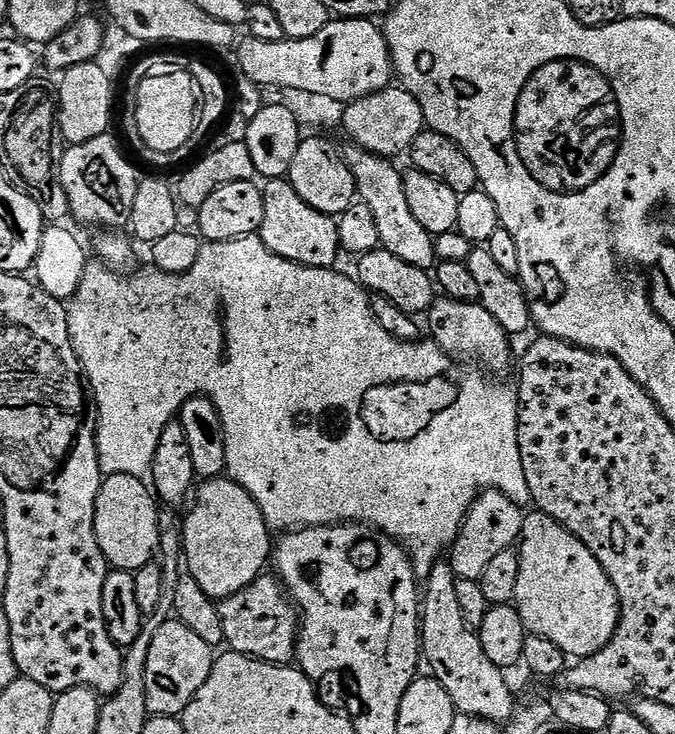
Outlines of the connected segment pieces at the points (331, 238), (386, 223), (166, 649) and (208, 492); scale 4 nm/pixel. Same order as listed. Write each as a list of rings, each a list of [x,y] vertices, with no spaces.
[[[287,178],[267,181],[262,191],[264,213],[258,234],[268,249],[278,254],[278,258],[298,262],[307,268],[333,267],[337,263],[335,260],[342,256],[336,220],[314,210],[314,206],[302,199]]]
[[[355,146],[345,147],[342,152],[345,162],[350,166],[356,183],[356,194],[359,203],[370,206],[374,214],[374,222],[378,226],[380,247],[385,248],[394,258],[402,258],[402,262],[410,262],[410,266],[418,266],[425,270],[435,269],[436,242],[414,219],[410,206],[406,202],[406,186],[404,185],[404,172],[396,169],[391,159],[367,152],[365,148]]]
[[[169,618],[162,626],[151,629],[150,654],[146,654],[146,706],[152,716],[183,717],[186,706],[202,690],[214,659],[214,650],[190,626]]]
[[[217,478],[203,481],[191,504],[192,509],[182,523],[182,556],[186,561],[186,572],[194,578],[194,582],[198,582],[198,586],[202,586],[202,590],[206,590],[211,600],[219,602],[250,586],[267,569],[264,568],[267,564],[269,567],[274,552],[274,536],[262,510],[258,510],[258,502],[254,502],[250,493],[233,480]]]

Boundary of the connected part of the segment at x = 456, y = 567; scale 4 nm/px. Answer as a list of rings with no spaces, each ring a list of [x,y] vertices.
[[[485,489],[481,492],[472,504],[448,556],[457,579],[480,580],[486,567],[490,566],[491,559],[519,541],[524,517],[523,509],[500,491]]]

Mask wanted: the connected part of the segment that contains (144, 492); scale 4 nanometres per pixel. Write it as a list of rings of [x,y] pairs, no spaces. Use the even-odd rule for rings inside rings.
[[[130,474],[103,477],[94,510],[94,534],[113,569],[134,574],[142,566],[153,563],[160,551],[162,519],[159,510],[153,489],[141,477]]]

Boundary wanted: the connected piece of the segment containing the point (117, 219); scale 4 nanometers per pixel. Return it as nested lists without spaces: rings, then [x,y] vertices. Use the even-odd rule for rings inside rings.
[[[112,134],[65,147],[58,179],[69,199],[72,220],[93,224],[96,230],[124,230],[131,225],[134,194],[138,194],[140,180],[135,166],[124,157],[119,142]]]

